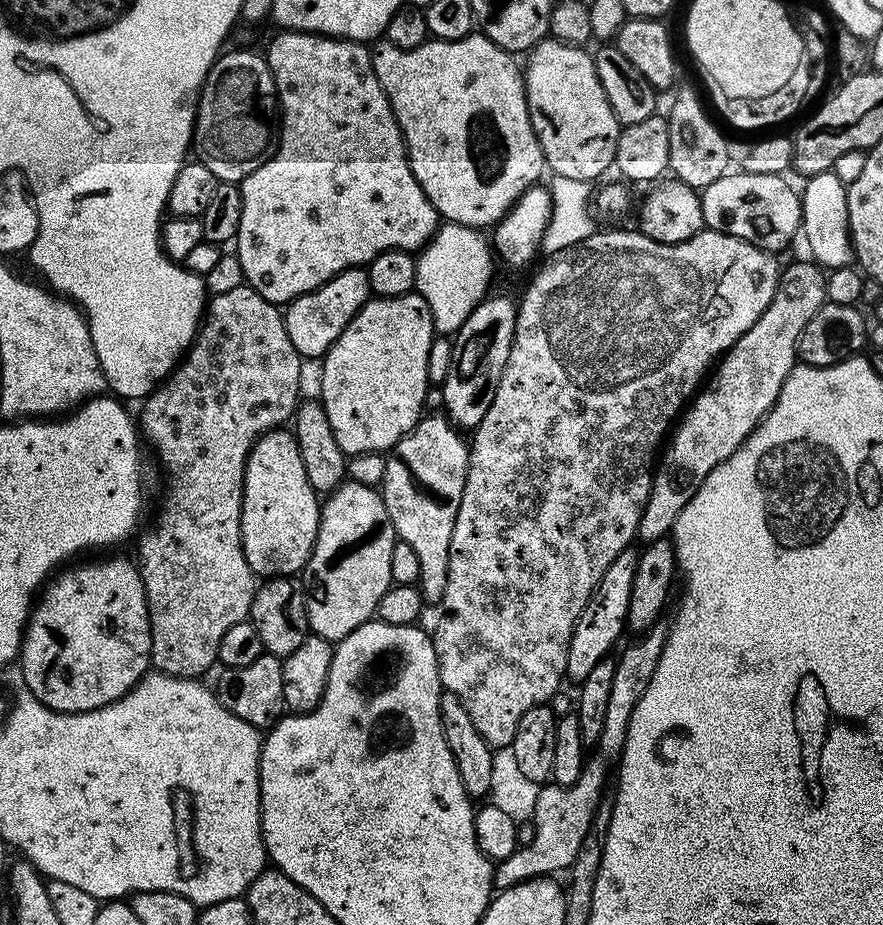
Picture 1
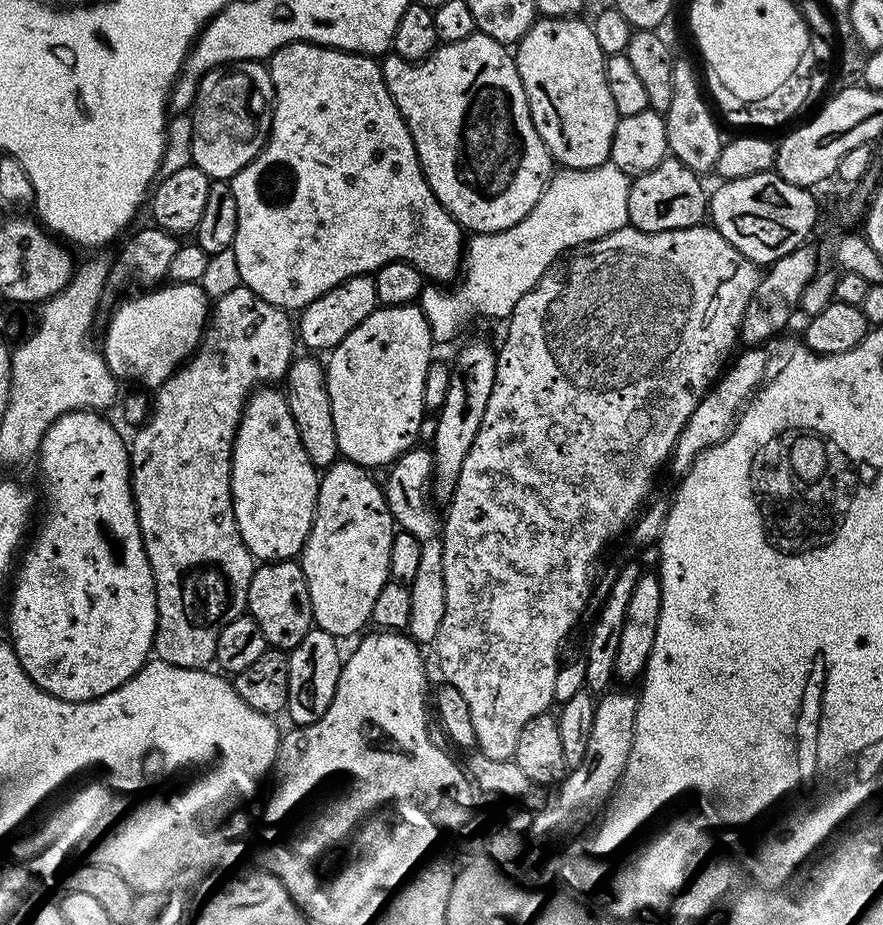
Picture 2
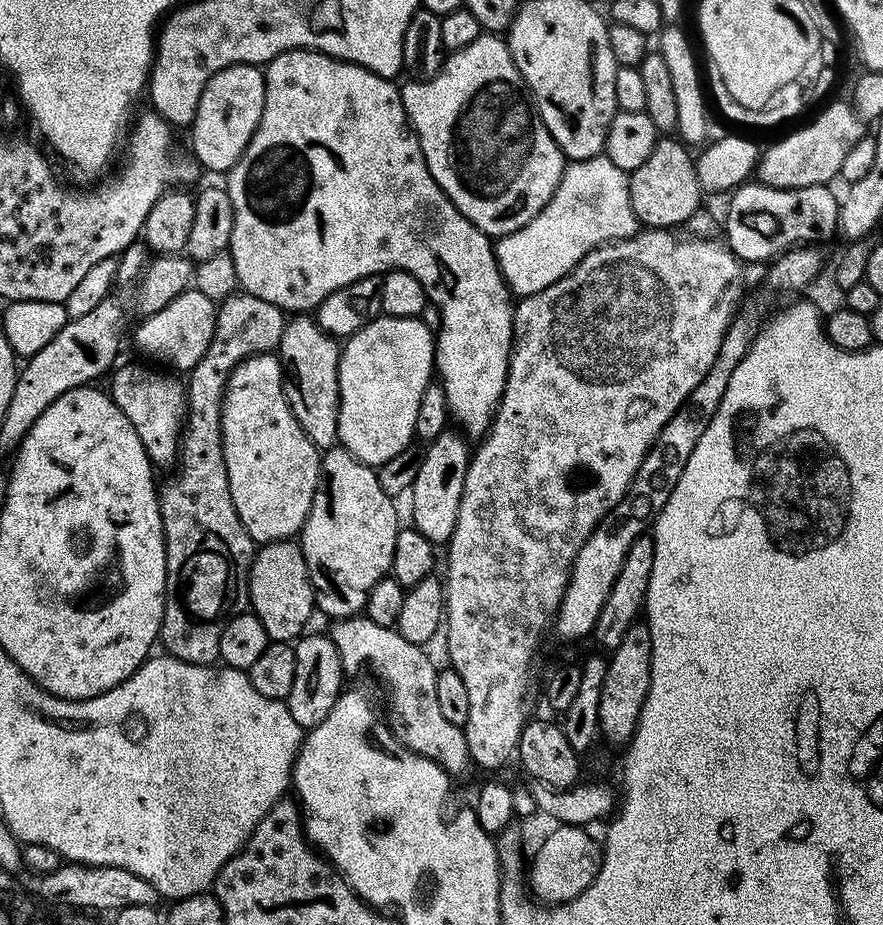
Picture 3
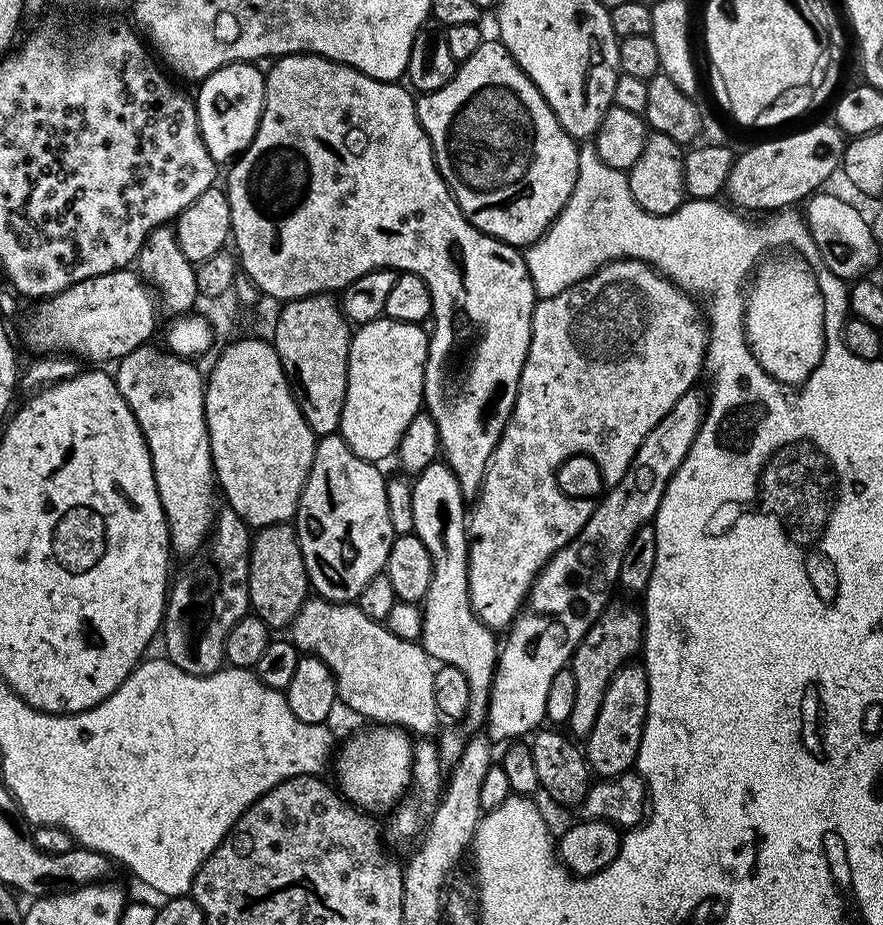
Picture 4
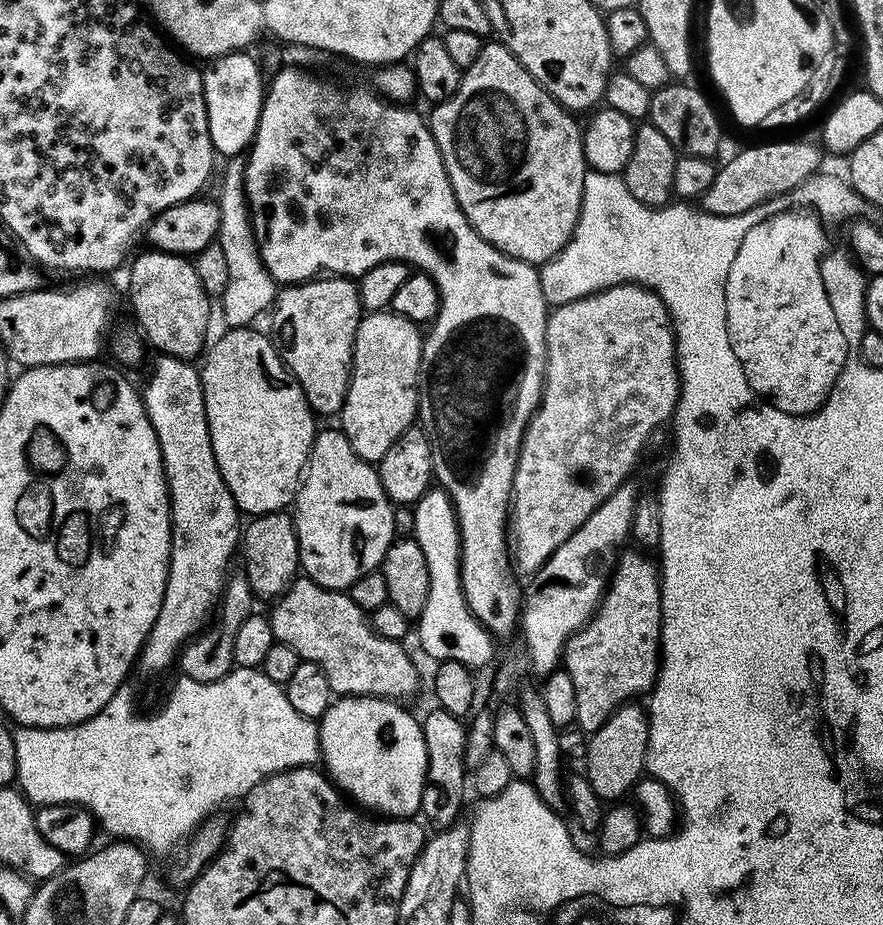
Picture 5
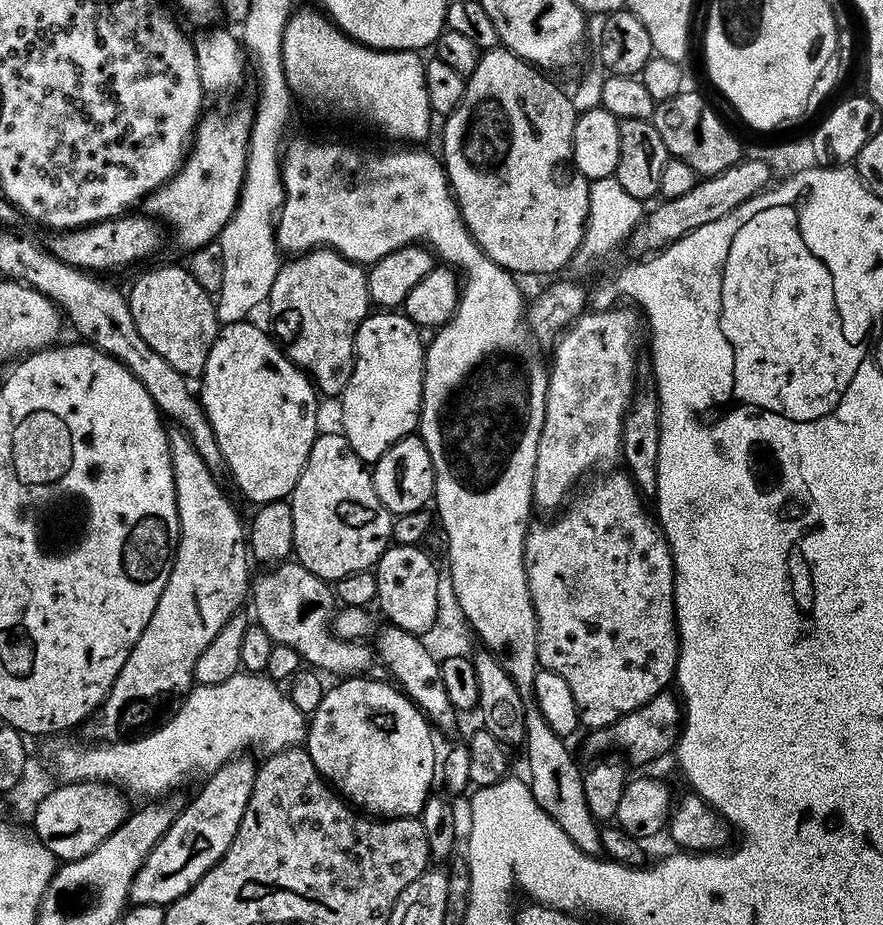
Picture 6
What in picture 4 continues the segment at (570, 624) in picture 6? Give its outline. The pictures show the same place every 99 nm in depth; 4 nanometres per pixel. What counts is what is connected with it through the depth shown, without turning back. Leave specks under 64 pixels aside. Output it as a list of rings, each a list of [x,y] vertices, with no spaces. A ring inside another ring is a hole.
[[[616,604],[605,608],[596,625],[582,638],[572,655],[570,667],[574,674],[574,686],[578,686],[574,697],[574,711],[566,725],[567,731],[576,738],[587,738],[594,726],[594,718],[602,706],[602,698],[610,678],[621,666],[629,663],[632,656],[641,651],[644,643],[644,618],[639,607]]]

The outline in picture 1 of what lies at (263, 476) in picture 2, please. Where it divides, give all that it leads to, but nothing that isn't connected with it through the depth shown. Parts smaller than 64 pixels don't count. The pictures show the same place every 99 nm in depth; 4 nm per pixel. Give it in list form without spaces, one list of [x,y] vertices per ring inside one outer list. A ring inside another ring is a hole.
[[[288,430],[265,432],[244,464],[244,497],[240,507],[242,546],[246,562],[250,562],[260,578],[292,578],[303,573],[320,525],[321,501],[310,486],[310,478],[306,478],[306,466],[302,466],[295,435],[284,431]]]

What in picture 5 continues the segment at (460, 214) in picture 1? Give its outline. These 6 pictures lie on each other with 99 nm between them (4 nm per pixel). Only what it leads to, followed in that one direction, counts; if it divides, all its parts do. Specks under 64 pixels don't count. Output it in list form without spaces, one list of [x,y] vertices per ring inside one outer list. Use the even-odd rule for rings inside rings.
[[[499,42],[485,43],[482,54],[478,54],[474,66],[463,69],[460,77],[458,90],[450,98],[446,98],[442,103],[435,105],[431,109],[430,127],[432,136],[438,142],[438,150],[442,154],[442,162],[446,166],[446,174],[450,178],[450,186],[454,190],[454,198],[458,198],[458,206],[462,214],[470,222],[470,226],[486,242],[490,242],[500,252],[505,252],[507,256],[513,256],[519,260],[524,260],[533,266],[542,266],[548,260],[553,260],[568,244],[569,238],[574,234],[576,223],[580,217],[580,207],[582,206],[582,194],[584,193],[584,175],[590,171],[588,164],[584,161],[584,133],[581,125],[576,125],[577,117],[568,109],[564,108],[554,99],[545,88],[533,78],[514,58],[514,54]]]

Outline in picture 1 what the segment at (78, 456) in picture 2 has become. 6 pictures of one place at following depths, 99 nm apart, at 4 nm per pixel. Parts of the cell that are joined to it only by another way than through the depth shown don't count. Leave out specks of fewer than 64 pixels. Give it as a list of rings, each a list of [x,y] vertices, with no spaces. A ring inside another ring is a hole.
[[[124,556],[79,564],[65,567],[43,589],[20,642],[18,667],[24,677],[24,688],[55,712],[89,712],[112,704],[143,678],[152,659],[148,603],[139,567]]]

